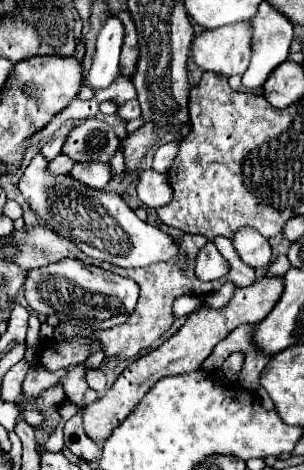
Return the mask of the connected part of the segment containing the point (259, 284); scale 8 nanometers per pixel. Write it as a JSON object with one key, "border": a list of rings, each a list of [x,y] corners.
{"border":[[[263,277],[249,287],[237,289],[233,299],[225,307],[221,307],[221,309],[201,307],[199,311],[191,313],[187,317],[185,325],[171,339],[167,339],[163,345],[159,345],[151,353],[143,355],[141,359],[133,361],[119,375],[119,379],[113,383],[113,387],[103,397],[99,397],[95,403],[87,405],[85,415],[83,415],[83,429],[85,429],[87,437],[93,439],[95,443],[107,441],[111,437],[113,429],[119,427],[119,423],[123,423],[123,419],[135,409],[135,405],[143,399],[143,395],[153,387],[155,381],[159,381],[167,375],[179,375],[179,373],[199,369],[201,363],[209,357],[209,353],[215,349],[215,345],[219,341],[223,341],[235,327],[239,327],[243,323],[261,323],[271,313],[277,299],[281,297],[281,293],[283,293],[283,279]]]}

